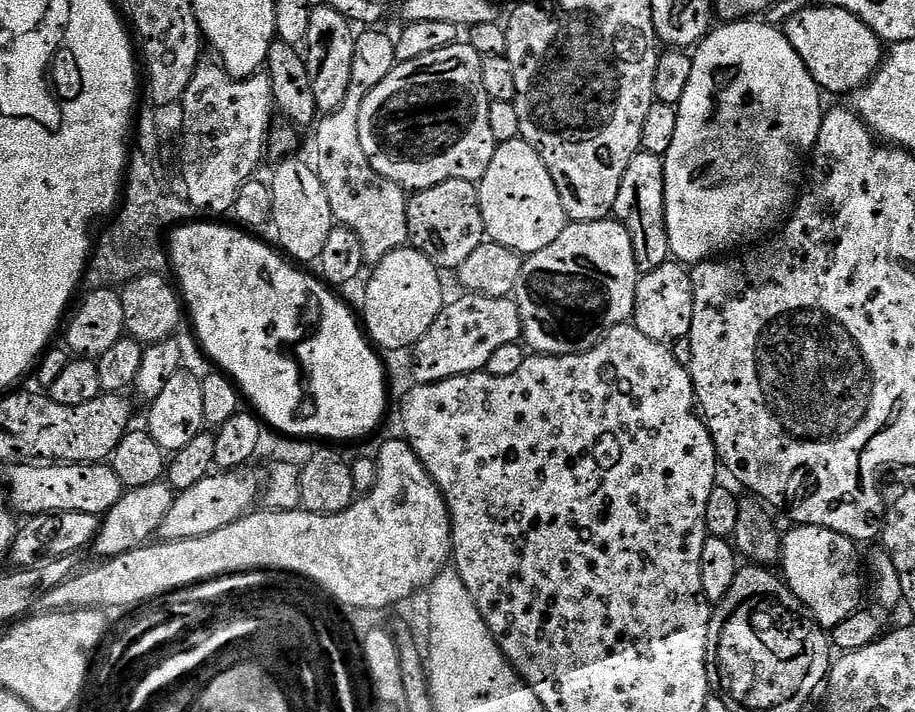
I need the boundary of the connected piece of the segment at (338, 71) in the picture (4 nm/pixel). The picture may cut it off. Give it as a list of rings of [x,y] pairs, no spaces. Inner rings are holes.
[[[323,4],[315,5],[311,9],[305,60],[312,72],[317,113],[334,112],[342,106],[342,102],[346,102],[346,94],[350,90],[350,70],[353,69],[356,37],[355,27],[339,14],[338,10],[332,10]]]

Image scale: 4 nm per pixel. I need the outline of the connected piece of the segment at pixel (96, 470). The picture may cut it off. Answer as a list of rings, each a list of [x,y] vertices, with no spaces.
[[[16,462],[8,472],[6,491],[11,507],[31,518],[44,513],[81,512],[103,517],[124,497],[126,491],[111,463],[69,464],[67,462]]]

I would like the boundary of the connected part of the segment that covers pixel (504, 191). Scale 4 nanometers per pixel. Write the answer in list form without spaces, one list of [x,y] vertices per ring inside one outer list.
[[[523,138],[497,143],[494,158],[490,158],[490,166],[482,173],[478,187],[487,239],[519,254],[546,250],[570,223],[546,162],[542,162],[533,144]]]

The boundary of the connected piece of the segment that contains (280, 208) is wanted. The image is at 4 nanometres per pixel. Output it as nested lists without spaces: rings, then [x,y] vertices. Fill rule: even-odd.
[[[284,158],[279,161],[276,173],[270,179],[272,191],[271,227],[276,227],[276,236],[280,239],[279,247],[285,257],[301,265],[319,261],[322,250],[326,247],[326,238],[330,238],[334,227],[330,202],[319,174],[311,163],[297,158]]]

